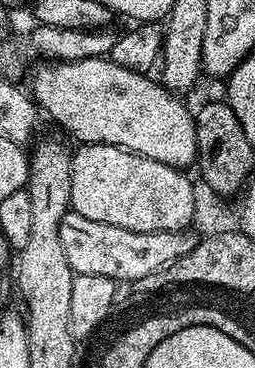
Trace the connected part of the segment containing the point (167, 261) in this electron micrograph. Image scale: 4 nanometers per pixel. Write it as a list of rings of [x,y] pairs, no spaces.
[[[67,212],[60,223],[60,238],[63,242],[63,251],[66,252],[67,261],[70,263],[74,274],[103,275],[120,283],[143,279],[152,273],[158,273],[161,269],[174,265],[183,255],[187,255],[197,245],[198,238],[192,237],[192,232],[182,231],[172,233],[171,231],[159,231],[158,233],[136,233],[127,231],[126,228],[114,227],[111,224],[97,223],[87,219],[86,216],[75,212]]]

